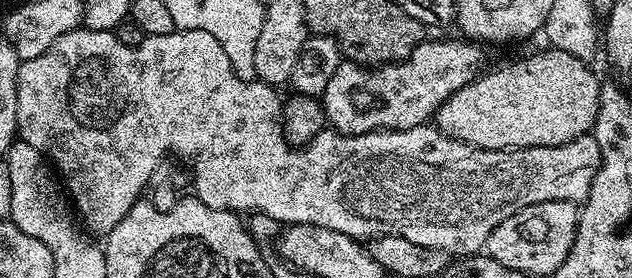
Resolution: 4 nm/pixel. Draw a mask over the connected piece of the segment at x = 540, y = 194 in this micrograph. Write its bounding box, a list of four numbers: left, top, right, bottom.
[17,28,601,256]

